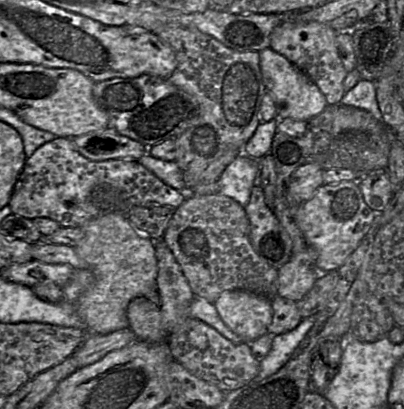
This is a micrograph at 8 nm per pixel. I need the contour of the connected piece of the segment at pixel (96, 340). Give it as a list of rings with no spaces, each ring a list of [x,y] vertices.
[[[129,327],[106,335],[90,334],[85,337],[74,355],[79,368],[82,368],[100,360],[109,352],[124,348],[136,341],[138,339]]]

